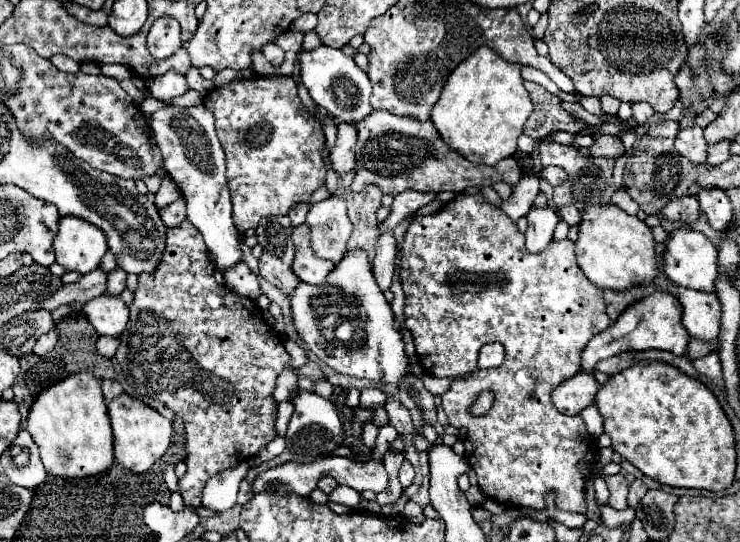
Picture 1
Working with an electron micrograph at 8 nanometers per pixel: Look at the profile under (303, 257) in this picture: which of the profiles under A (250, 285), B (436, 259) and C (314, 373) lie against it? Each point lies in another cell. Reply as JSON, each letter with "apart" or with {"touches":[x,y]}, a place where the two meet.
{"A":"apart","B":"apart","C":"apart"}

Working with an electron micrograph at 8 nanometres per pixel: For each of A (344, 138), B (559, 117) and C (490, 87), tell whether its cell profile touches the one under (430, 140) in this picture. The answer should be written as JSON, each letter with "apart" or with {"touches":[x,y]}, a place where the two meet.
{"A":{"touches":[355,145]},"B":"apart","C":{"touches":[460,155]}}

